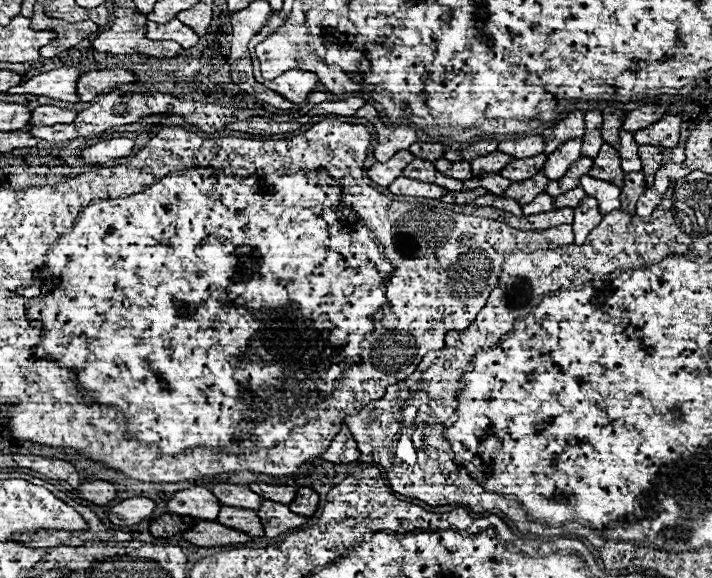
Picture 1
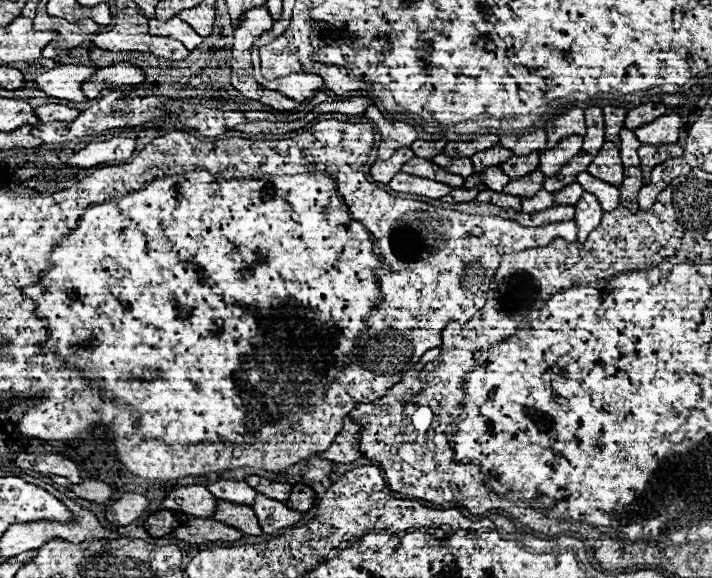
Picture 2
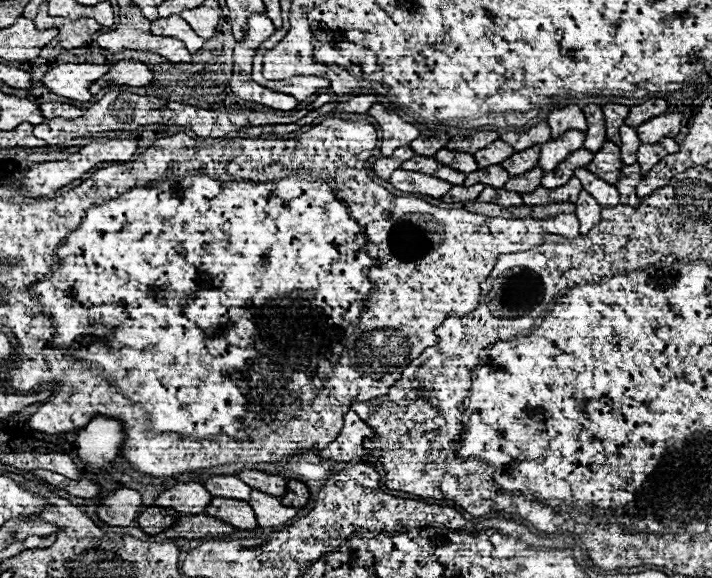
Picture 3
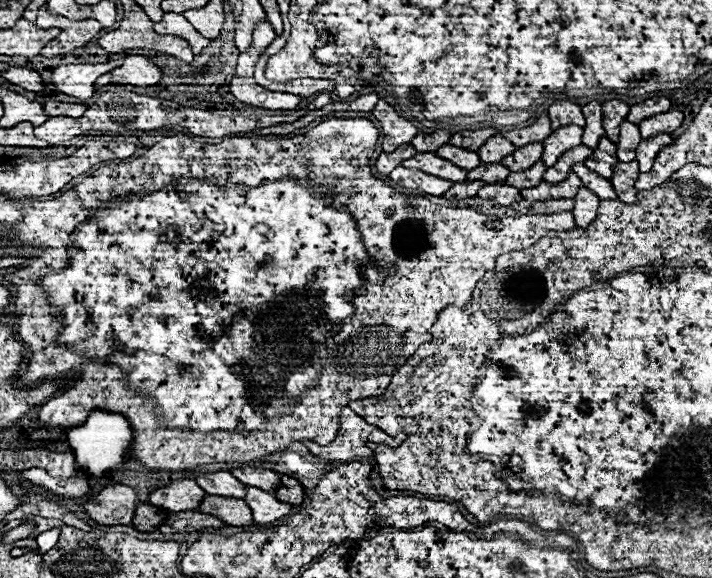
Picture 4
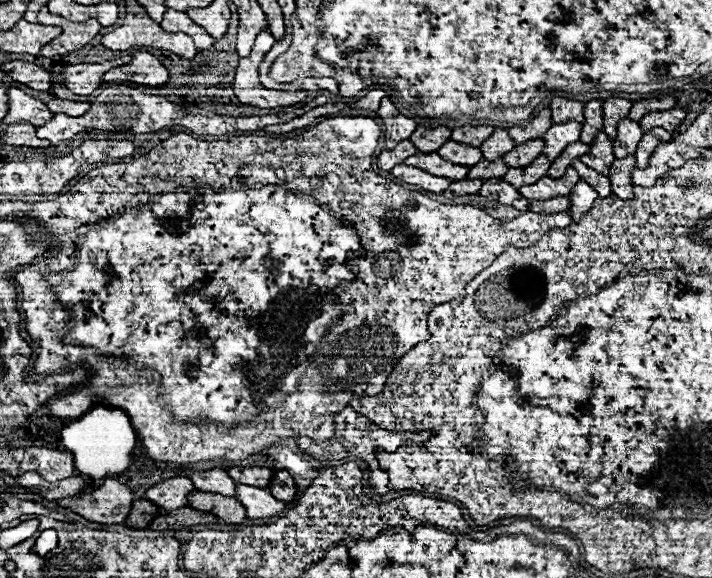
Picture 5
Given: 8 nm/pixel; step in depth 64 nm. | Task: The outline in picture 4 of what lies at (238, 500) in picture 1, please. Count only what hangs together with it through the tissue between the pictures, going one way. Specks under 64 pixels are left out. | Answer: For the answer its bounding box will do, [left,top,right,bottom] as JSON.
[196,472,244,496]

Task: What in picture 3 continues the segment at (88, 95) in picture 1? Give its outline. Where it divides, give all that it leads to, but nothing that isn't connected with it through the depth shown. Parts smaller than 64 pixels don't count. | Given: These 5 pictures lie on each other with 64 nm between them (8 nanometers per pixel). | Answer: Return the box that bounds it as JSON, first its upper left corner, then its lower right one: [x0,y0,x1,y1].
[90,60,154,94]

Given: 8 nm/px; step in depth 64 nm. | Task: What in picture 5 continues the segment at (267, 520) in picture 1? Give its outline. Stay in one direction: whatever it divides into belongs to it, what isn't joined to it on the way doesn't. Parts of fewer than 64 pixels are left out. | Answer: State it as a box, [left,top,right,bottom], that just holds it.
[236,484,286,520]

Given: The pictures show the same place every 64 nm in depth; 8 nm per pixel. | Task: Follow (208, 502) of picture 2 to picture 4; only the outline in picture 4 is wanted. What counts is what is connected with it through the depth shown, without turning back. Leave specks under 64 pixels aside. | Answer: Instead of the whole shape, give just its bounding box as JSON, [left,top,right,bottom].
[150,480,204,512]

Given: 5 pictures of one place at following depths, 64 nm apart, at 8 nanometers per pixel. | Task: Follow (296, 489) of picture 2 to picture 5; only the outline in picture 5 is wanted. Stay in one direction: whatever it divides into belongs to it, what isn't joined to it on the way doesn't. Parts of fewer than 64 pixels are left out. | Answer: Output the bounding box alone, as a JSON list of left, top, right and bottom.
[268,470,296,502]

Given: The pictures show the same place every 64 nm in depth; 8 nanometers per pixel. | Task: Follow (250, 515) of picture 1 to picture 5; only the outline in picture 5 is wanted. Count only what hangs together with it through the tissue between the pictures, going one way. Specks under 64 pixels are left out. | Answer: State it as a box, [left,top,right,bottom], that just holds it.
[188,490,246,524]

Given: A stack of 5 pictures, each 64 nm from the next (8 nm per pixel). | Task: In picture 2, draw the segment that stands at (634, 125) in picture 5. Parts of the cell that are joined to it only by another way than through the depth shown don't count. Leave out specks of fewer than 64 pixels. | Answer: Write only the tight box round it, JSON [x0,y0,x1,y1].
[620,128,640,166]

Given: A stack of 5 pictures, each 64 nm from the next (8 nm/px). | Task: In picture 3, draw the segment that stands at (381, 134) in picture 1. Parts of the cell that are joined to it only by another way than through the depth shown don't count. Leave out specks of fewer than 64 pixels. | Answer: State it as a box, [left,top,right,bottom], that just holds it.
[368,104,420,156]

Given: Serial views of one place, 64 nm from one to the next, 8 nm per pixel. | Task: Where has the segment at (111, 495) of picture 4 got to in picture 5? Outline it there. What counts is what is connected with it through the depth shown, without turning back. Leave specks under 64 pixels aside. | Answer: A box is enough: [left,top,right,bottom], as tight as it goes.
[56,478,134,524]

